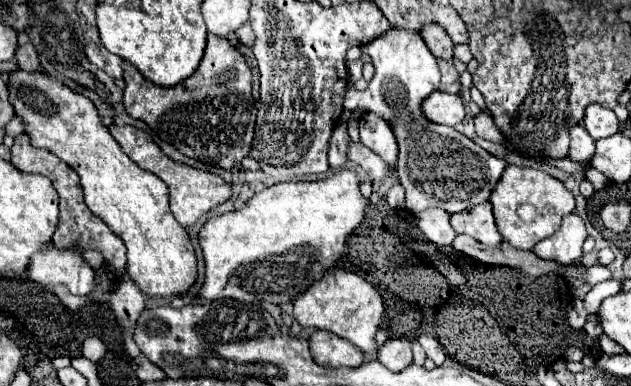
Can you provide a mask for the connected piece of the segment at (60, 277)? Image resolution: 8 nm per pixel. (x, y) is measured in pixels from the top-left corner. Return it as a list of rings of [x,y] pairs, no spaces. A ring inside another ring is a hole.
[[[50,246],[50,250],[32,256],[28,278],[34,282],[40,282],[40,284],[46,284],[46,282],[48,284],[66,284],[70,288],[70,292],[76,296],[88,296],[94,288],[94,270],[84,262],[82,252],[78,248],[58,250],[54,246]]]

